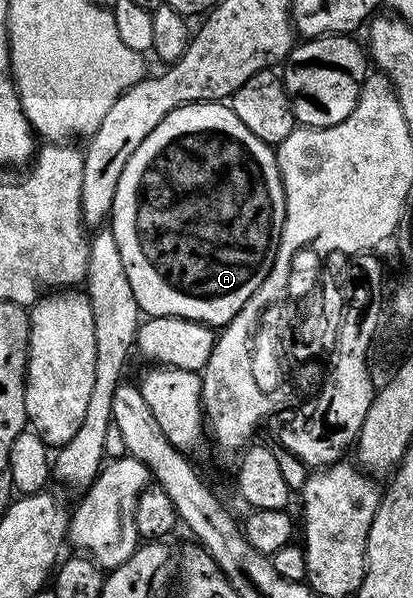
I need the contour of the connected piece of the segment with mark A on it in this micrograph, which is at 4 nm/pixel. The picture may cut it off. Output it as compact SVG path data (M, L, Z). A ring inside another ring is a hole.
M223 101L186 103L184 107L173 109L173 113L166 115L161 125L157 125L157 129L153 129L153 133L149 133L149 137L145 137L141 145L137 145L133 157L129 157L125 169L121 172L121 181L117 181L117 193L113 197L109 226L113 237L117 237L117 249L125 265L125 274L129 277L129 285L133 285L133 297L137 297L137 305L144 316L172 315L178 319L192 319L219 329L235 317L238 310L255 293L274 263L286 215L285 189L281 173L277 169L275 153L276 148L261 141L261 137L253 137L253 133L249 133L249 128L242 123L241 117L237 117L231 106Z

